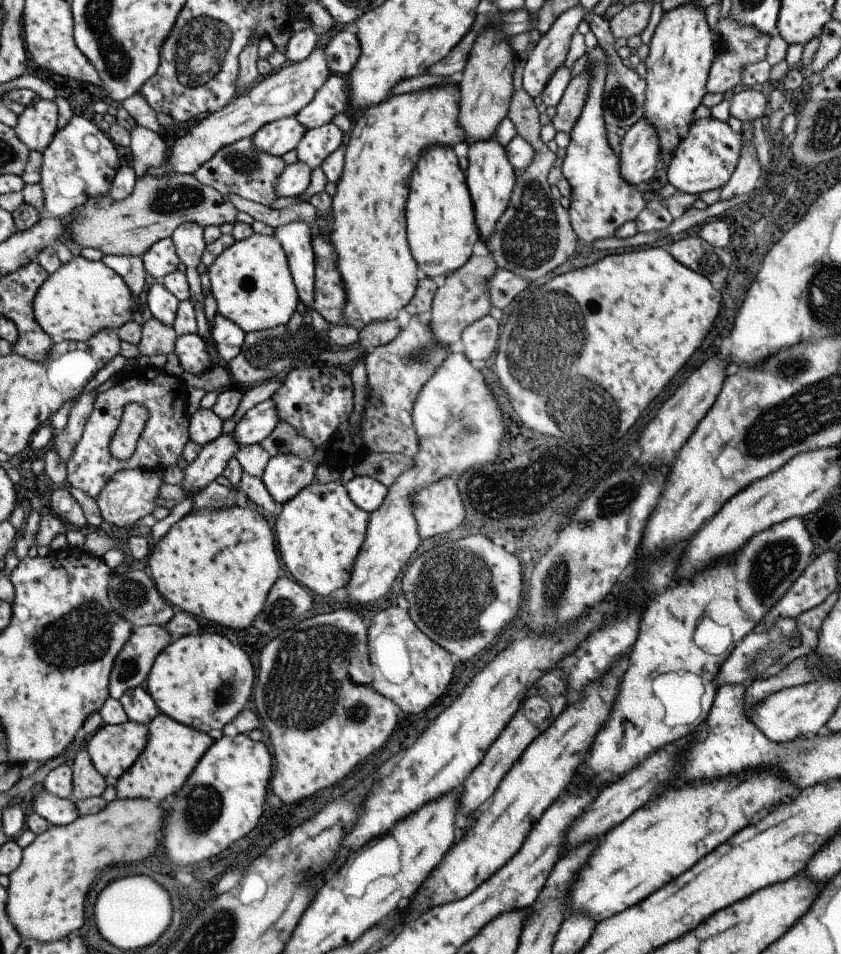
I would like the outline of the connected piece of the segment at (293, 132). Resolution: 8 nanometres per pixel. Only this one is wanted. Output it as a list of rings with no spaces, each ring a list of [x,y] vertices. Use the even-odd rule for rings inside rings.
[[[281,118],[261,126],[251,136],[251,144],[259,152],[281,157],[281,155],[295,149],[305,130],[295,118]]]

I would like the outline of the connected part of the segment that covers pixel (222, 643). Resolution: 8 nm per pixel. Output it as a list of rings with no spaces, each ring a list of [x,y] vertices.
[[[200,632],[200,634],[181,636],[163,648],[155,656],[145,684],[146,692],[151,696],[160,713],[183,726],[208,733],[210,730],[221,730],[239,714],[239,710],[245,706],[245,702],[252,694],[253,678],[255,678],[253,666],[247,654],[237,644],[233,644],[229,637],[215,634],[215,632]]]

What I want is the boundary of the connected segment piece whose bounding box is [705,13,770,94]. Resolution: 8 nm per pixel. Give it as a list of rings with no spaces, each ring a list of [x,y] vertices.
[[[729,13],[718,20],[714,32],[717,37],[716,54],[711,62],[705,84],[706,93],[710,94],[724,94],[733,86],[740,84],[743,66],[765,59],[765,46],[770,38],[767,34],[759,34],[753,26],[745,26],[745,24],[735,22],[735,18]]]

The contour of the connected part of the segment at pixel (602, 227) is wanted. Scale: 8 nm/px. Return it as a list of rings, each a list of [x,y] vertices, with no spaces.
[[[598,45],[587,51],[585,65],[589,72],[587,96],[575,125],[569,132],[569,143],[560,170],[570,187],[569,206],[566,210],[569,226],[577,239],[591,244],[596,239],[611,238],[625,222],[632,222],[643,210],[645,202],[635,186],[623,182],[619,176],[618,154],[607,144],[607,127],[601,116],[601,92],[605,81],[605,54]]]

